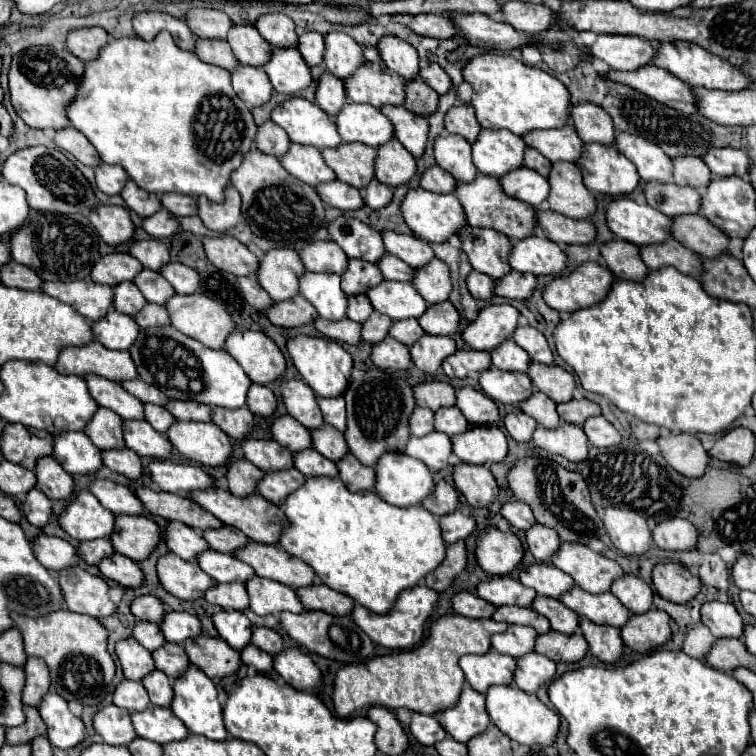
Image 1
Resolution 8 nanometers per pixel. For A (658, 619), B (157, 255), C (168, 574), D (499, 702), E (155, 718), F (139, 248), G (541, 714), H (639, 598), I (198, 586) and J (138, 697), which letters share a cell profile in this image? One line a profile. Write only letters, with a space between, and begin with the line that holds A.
A
B F
C I
D G
E
H
J

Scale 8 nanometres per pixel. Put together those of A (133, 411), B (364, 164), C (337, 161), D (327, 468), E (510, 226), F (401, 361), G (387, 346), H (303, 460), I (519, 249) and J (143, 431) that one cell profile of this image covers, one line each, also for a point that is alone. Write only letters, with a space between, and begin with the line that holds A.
A
B C
D H
E
F G
I
J

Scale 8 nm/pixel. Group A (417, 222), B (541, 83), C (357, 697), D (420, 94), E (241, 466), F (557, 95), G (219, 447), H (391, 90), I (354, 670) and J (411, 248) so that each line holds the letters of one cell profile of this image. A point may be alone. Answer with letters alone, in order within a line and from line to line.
A
B F
C I
D
E
G
H
J

